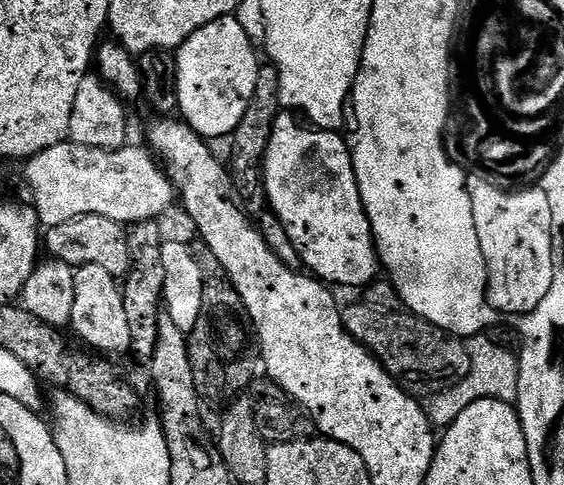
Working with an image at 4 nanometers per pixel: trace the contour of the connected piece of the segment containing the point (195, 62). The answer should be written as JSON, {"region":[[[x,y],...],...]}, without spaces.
{"region":[[[225,17],[214,21],[210,25],[206,25],[202,29],[198,29],[198,33],[191,35],[175,52],[176,68],[178,69],[176,88],[178,89],[178,101],[180,102],[178,111],[182,116],[183,122],[187,123],[189,127],[193,127],[197,135],[208,141],[220,139],[223,135],[224,138],[231,136],[238,125],[238,121],[242,121],[242,117],[246,117],[246,109],[250,105],[250,97],[254,97],[254,85],[258,85],[258,73],[262,66],[261,60],[256,60],[256,55],[258,55],[257,48],[253,47],[251,38],[247,36],[246,30],[242,29],[242,25],[239,24],[239,21],[235,17]]]}

